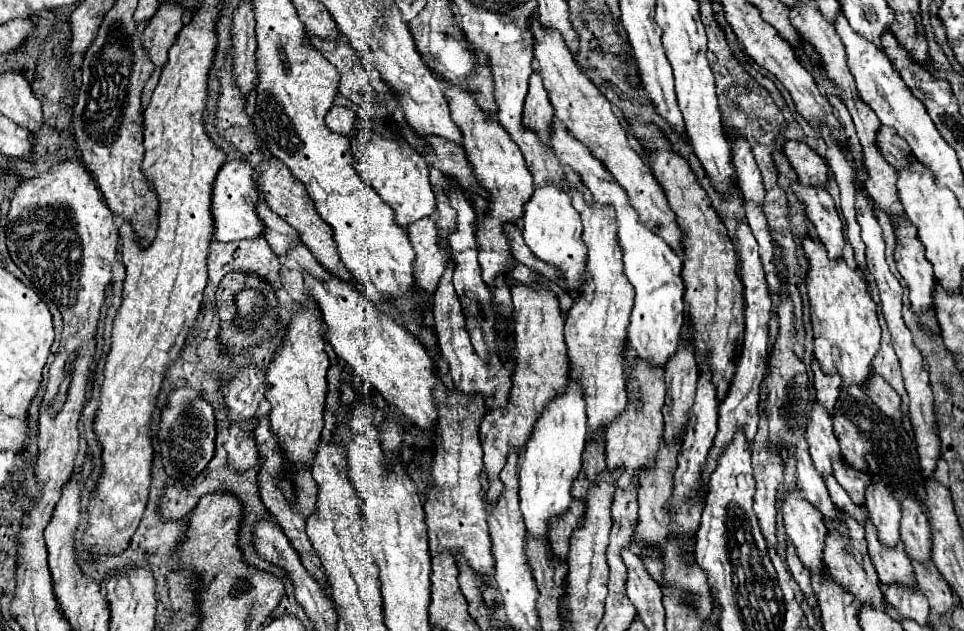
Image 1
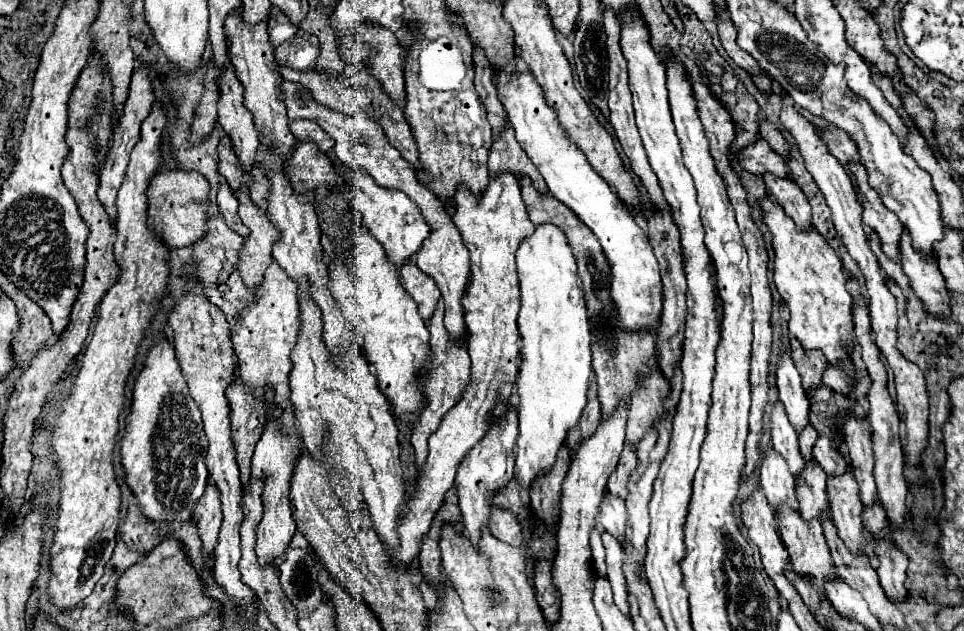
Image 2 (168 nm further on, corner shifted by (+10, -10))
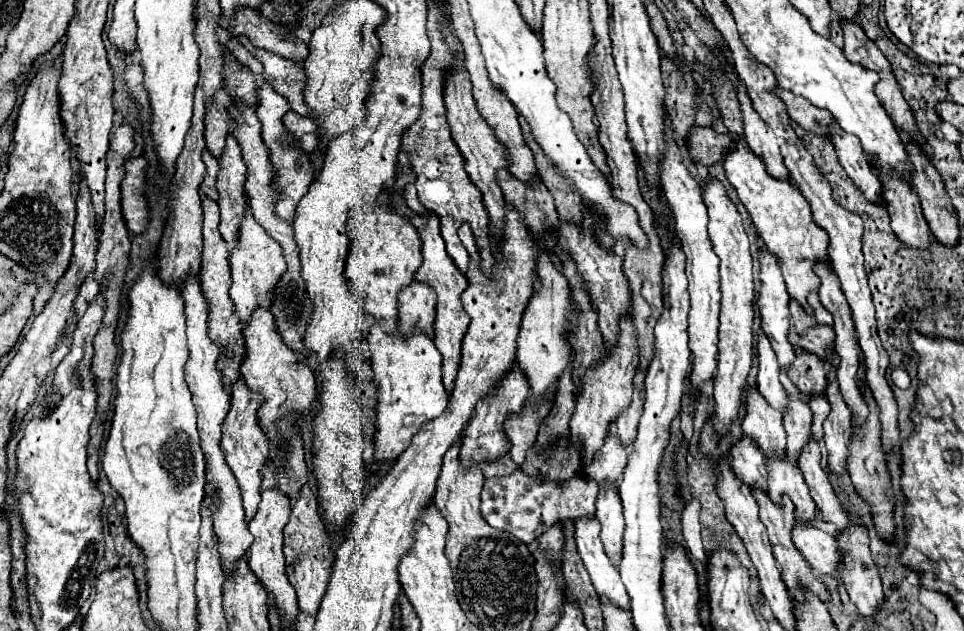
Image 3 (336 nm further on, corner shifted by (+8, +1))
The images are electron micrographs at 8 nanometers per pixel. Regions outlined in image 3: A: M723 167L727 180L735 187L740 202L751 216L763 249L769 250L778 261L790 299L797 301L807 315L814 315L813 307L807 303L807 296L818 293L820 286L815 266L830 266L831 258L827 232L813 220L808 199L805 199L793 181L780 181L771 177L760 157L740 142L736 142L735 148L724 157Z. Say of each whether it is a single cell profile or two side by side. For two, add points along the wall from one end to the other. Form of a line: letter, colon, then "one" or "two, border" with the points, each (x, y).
A: one

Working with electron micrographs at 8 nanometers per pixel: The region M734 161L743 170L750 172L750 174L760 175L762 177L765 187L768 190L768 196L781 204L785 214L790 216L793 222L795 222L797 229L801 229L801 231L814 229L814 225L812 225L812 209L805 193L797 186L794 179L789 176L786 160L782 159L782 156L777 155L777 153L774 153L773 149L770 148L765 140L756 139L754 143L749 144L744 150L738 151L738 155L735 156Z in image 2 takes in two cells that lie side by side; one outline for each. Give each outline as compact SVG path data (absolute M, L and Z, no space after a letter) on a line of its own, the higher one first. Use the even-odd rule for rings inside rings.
M756 139L754 143L749 144L744 150L738 151L734 161L750 174L761 176L769 172L781 177L789 176L786 160L774 153L773 149L763 139Z
M767 172L761 177L768 190L768 196L781 204L785 214L795 222L797 229L801 229L801 231L814 229L811 205L807 201L805 193L791 176L781 177Z

